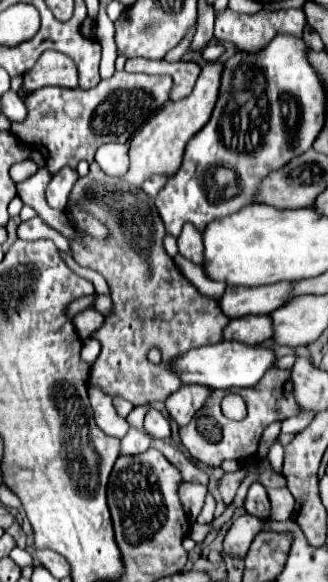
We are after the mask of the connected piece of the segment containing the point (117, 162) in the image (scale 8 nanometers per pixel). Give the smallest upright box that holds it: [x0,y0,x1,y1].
[96,144,128,176]

